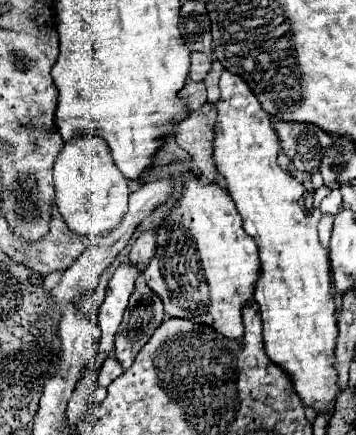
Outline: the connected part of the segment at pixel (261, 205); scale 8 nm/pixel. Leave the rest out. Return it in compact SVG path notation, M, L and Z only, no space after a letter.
M222 70L222 76L220 76L220 100L216 102L216 112L218 112L218 116L216 116L216 124L214 124L214 146L212 146L216 172L218 172L220 180L224 182L224 188L226 188L228 194L232 196L232 200L234 200L234 204L236 204L236 208L238 208L242 220L244 220L244 230L246 230L246 234L252 236L252 238L256 240L258 252L260 252L260 274L258 274L258 282L256 282L256 286L254 286L254 300L256 300L258 306L260 306L260 314L262 314L262 322L264 322L264 346L266 346L266 354L268 354L268 358L270 358L274 364L282 366L282 368L290 374L290 378L292 378L292 382L294 382L294 388L296 388L296 392L298 392L298 396L302 398L304 404L314 406L316 412L318 412L318 410L326 410L326 404L328 404L328 402L334 398L334 394L336 394L336 370L332 368L332 364L334 364L334 348L336 348L336 336L338 336L338 322L336 322L336 318L334 318L334 302L332 302L332 290L330 290L330 258L328 258L328 250L324 250L324 248L320 246L320 242L318 242L318 232L316 232L316 226L318 226L318 220L320 220L320 210L318 210L318 208L308 210L308 208L302 206L300 198L302 198L302 194L304 194L306 188L304 188L296 178L288 176L288 174L278 166L278 162L276 162L278 152L280 152L280 140L278 140L278 134L276 134L274 126L272 126L272 116L270 116L268 112L264 112L264 108L260 106L256 94L250 90L250 86L248 86L240 76L232 74L230 70Z

